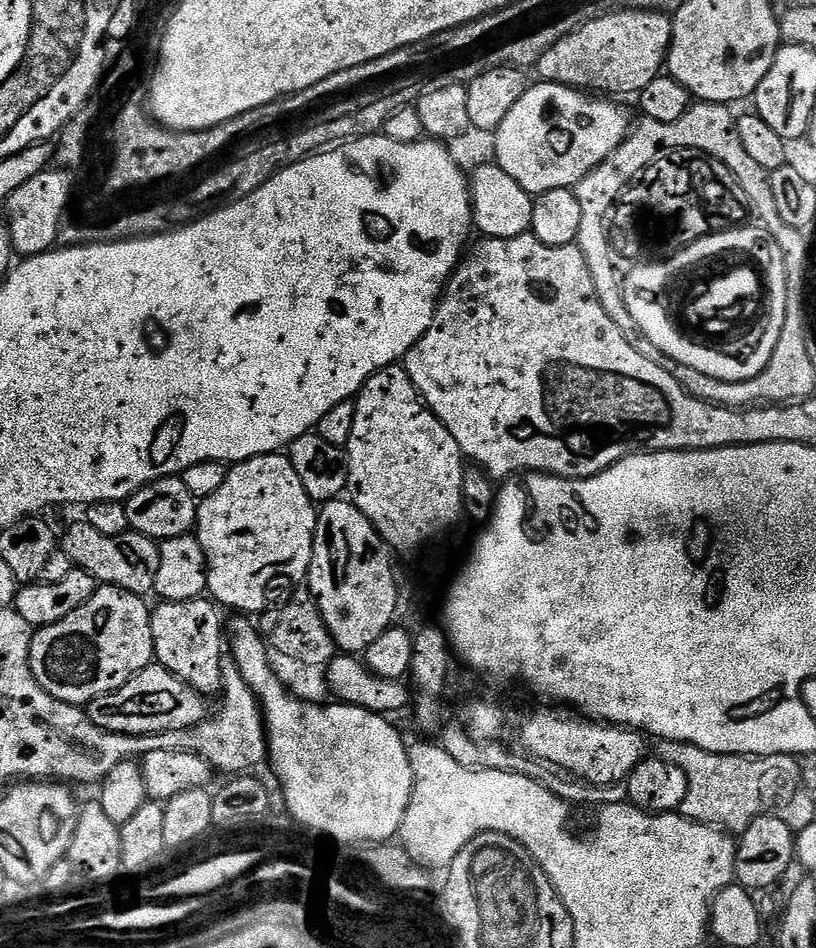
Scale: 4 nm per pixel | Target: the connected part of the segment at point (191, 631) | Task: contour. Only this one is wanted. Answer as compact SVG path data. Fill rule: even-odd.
M201 598L190 602L165 600L151 609L152 637L154 638L155 663L205 698L221 691L226 673L220 669L222 652L221 609L211 599Z

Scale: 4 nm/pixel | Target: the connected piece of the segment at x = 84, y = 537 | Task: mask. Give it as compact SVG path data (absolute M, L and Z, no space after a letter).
M80 522L62 532L62 550L72 565L89 572L101 585L120 588L141 598L152 592L154 577L158 575L160 545L148 536L129 530L122 536L106 538L106 534L98 534L87 522Z

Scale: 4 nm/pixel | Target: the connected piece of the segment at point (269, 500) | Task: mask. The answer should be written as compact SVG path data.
M271 452L250 458L228 468L226 482L206 499L199 501L196 510L194 535L200 541L208 563L208 592L217 605L233 608L236 614L260 614L269 607L268 587L285 576L293 585L303 585L308 578L312 547L316 533L317 505L306 494L302 478L298 478L287 455Z

